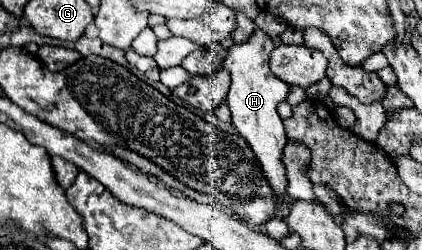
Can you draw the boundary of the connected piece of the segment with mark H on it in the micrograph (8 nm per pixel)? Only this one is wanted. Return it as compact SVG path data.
M257 29L249 41L229 47L229 55L221 63L221 67L225 67L231 73L227 105L233 115L233 127L253 149L255 159L259 161L275 199L281 203L281 207L275 211L275 217L285 219L289 215L289 207L285 203L287 173L285 173L285 165L283 165L281 157L283 157L283 147L287 145L287 135L285 135L283 119L277 113L277 105L287 99L289 85L285 85L285 81L275 77L273 71L269 69L269 53L273 49L275 49L275 43L269 39L269 35L263 33L261 29Z

